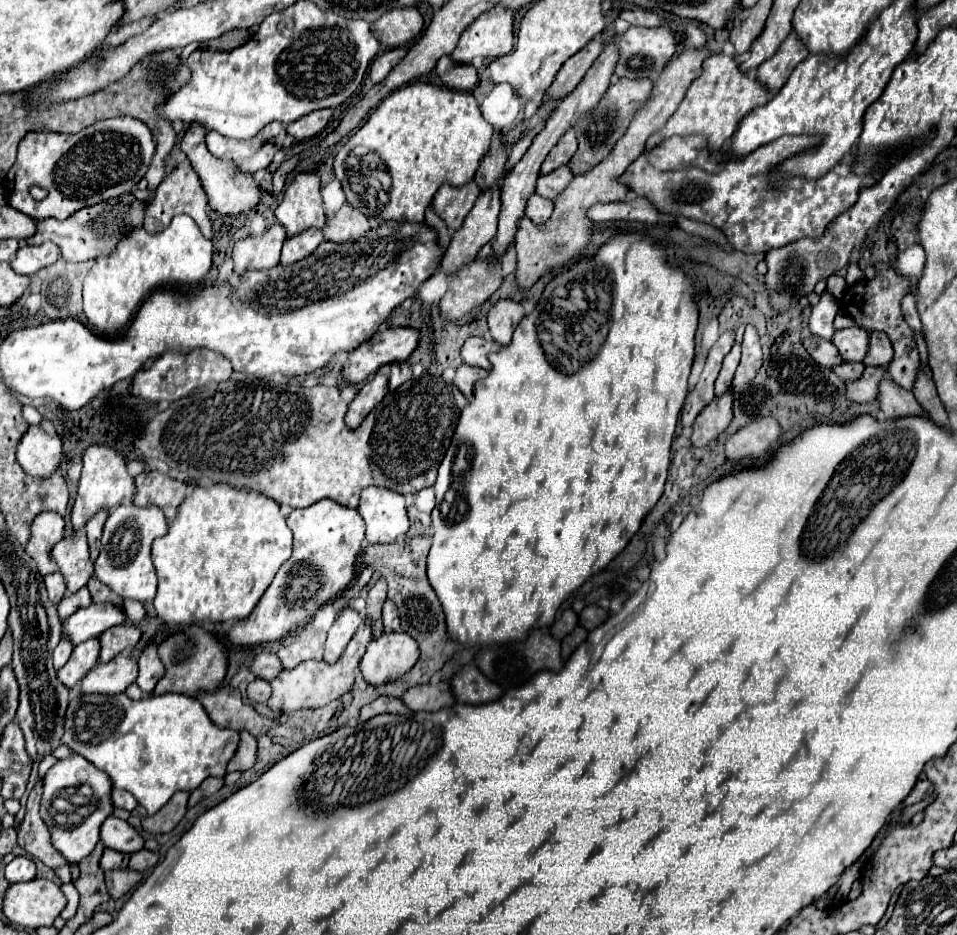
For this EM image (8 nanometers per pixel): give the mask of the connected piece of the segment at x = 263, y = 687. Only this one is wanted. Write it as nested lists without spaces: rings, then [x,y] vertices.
[[[256,678],[254,682],[248,684],[246,694],[248,694],[248,698],[252,702],[266,702],[268,700],[268,694],[270,694],[270,682],[266,682],[262,678]]]

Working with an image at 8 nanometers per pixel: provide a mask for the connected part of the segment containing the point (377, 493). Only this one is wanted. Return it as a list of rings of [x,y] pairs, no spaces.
[[[376,486],[364,488],[356,510],[366,524],[368,544],[396,542],[408,532],[410,522],[402,494]]]

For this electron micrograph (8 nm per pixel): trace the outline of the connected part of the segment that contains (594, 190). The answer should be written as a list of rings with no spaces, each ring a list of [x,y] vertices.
[[[708,48],[682,50],[678,56],[674,56],[670,60],[670,64],[666,66],[666,70],[660,72],[658,78],[654,80],[654,88],[652,88],[652,96],[650,96],[648,104],[638,110],[638,114],[634,116],[634,120],[632,120],[628,132],[624,134],[624,138],[614,146],[614,150],[600,164],[596,164],[588,172],[576,174],[572,178],[572,182],[556,198],[552,218],[548,222],[540,224],[540,226],[534,224],[528,216],[520,218],[518,232],[516,232],[516,238],[514,238],[514,248],[518,252],[516,280],[522,288],[530,288],[548,270],[568,268],[570,264],[574,264],[582,256],[582,248],[588,246],[588,240],[594,232],[592,222],[586,218],[586,210],[596,202],[620,202],[622,198],[626,198],[628,188],[618,184],[616,180],[644,152],[644,144],[646,144],[648,136],[652,132],[660,130],[666,124],[666,120],[676,112],[676,108],[682,102],[688,86],[700,76],[702,62],[708,56],[710,56]]]

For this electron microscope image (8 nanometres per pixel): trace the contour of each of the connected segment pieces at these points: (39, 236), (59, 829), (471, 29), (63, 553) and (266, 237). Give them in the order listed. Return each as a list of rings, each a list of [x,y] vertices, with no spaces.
[[[124,194],[120,198],[112,198],[108,202],[100,202],[96,206],[84,208],[76,214],[72,214],[66,220],[56,220],[56,218],[44,218],[36,224],[36,234],[30,236],[26,240],[28,246],[38,246],[46,240],[54,242],[60,252],[62,258],[66,258],[68,262],[84,262],[84,260],[94,260],[100,254],[110,254],[114,250],[114,246],[130,234],[130,230],[142,226],[144,222],[144,210],[146,204],[136,200],[132,194]]]
[[[72,754],[64,760],[58,760],[42,778],[42,800],[40,800],[40,816],[50,828],[52,846],[64,856],[66,862],[78,864],[86,858],[96,842],[100,840],[102,822],[114,812],[112,804],[112,780],[108,774],[96,770],[90,762],[84,762],[80,754]]]
[[[492,6],[480,14],[460,36],[452,60],[468,64],[474,58],[498,58],[512,50],[514,44],[514,10]]]
[[[74,532],[66,538],[62,538],[54,550],[52,550],[52,558],[56,560],[68,592],[78,592],[82,586],[86,586],[86,582],[90,580],[90,576],[94,574],[94,564],[90,562],[90,554],[88,554],[88,542],[86,542],[86,534],[84,532]]]
[[[274,222],[264,234],[248,236],[238,240],[232,252],[234,270],[240,274],[244,270],[266,270],[278,264],[280,250],[286,240],[286,230],[282,224]]]

